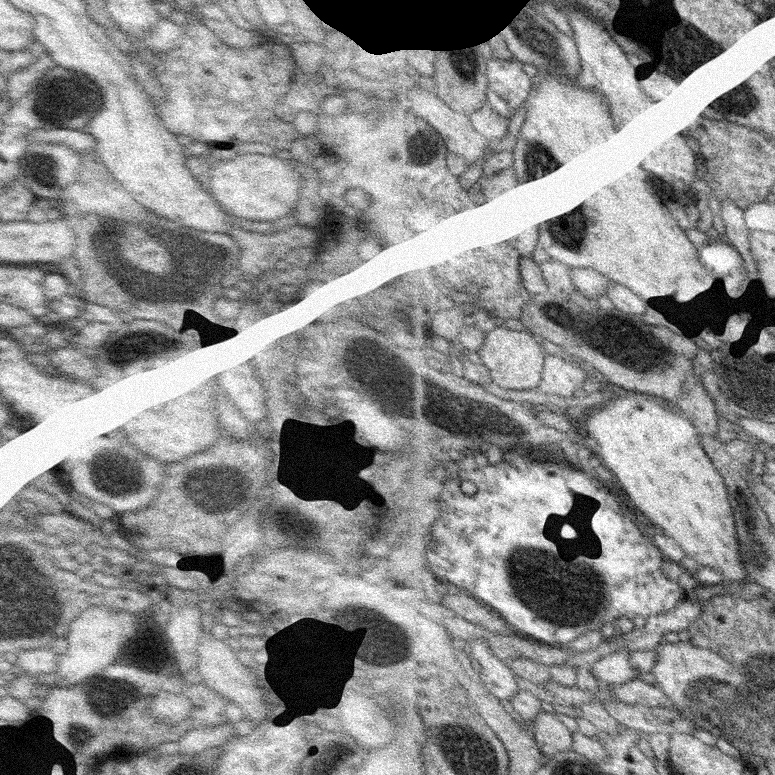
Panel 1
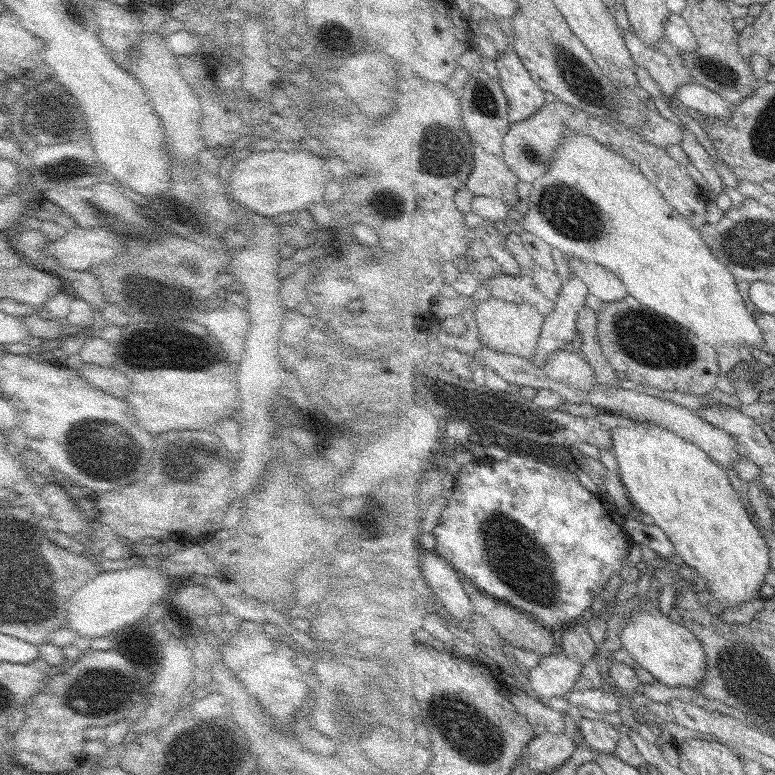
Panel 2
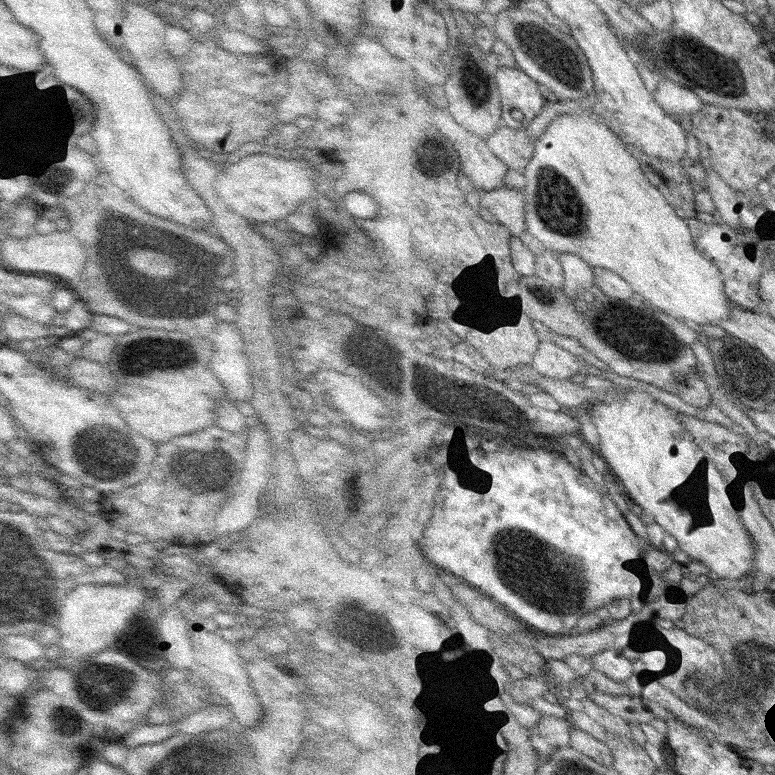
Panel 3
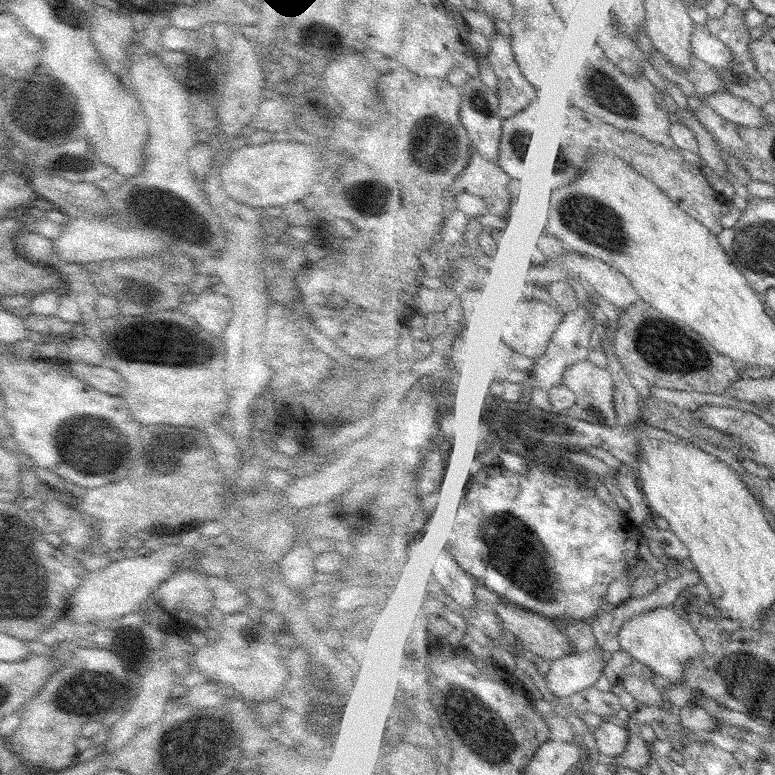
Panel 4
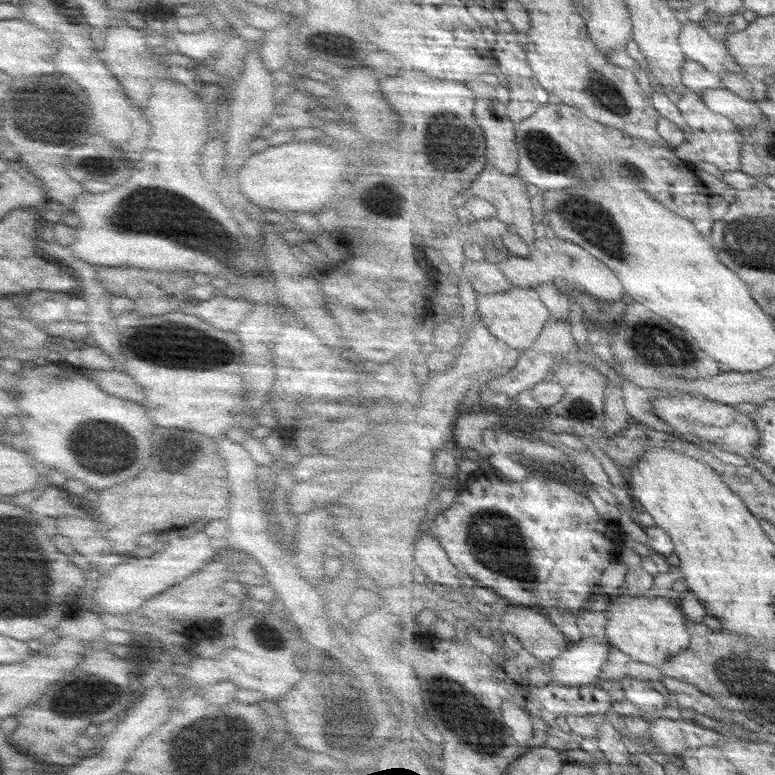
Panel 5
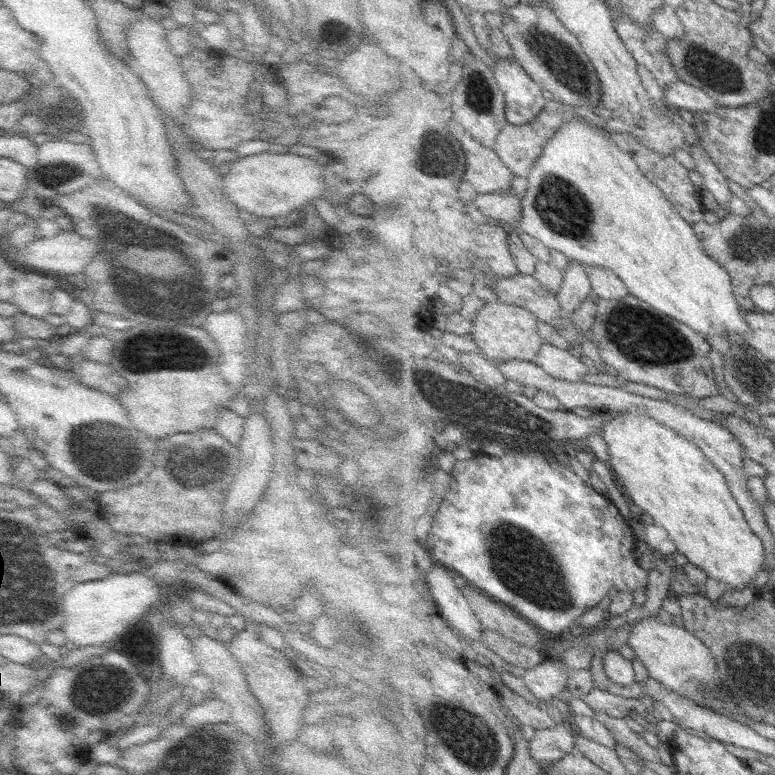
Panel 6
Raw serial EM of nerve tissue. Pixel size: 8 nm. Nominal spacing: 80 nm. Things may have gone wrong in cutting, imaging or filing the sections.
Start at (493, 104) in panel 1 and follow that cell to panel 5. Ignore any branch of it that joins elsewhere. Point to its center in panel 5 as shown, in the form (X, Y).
(526, 94)

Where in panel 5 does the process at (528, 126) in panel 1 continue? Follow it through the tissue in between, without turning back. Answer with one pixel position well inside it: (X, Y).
(670, 267)

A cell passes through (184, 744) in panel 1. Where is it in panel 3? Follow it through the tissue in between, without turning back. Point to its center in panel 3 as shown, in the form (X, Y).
(216, 717)

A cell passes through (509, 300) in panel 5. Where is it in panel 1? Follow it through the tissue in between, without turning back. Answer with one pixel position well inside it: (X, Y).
(516, 361)

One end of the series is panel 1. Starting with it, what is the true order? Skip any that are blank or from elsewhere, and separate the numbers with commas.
1, 3, 6, 2, 4, 5

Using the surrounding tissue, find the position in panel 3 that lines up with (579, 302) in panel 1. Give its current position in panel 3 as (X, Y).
(569, 285)

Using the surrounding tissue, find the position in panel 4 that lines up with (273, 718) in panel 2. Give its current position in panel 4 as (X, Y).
(256, 712)

